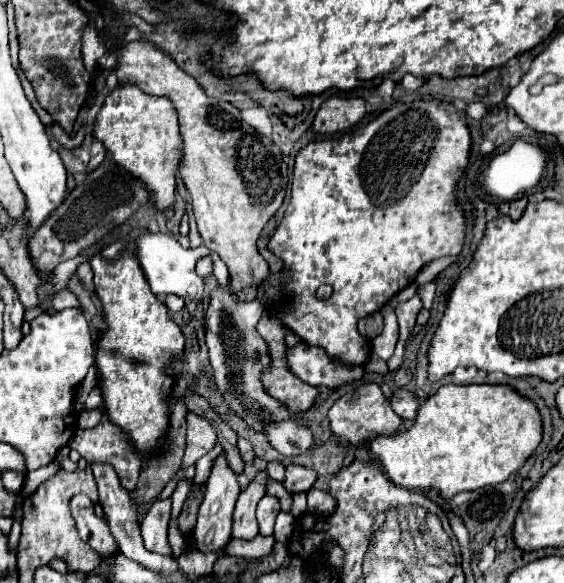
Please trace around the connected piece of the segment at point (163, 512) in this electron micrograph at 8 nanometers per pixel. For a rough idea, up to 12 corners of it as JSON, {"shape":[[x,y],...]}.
{"shape":[[172,498],[154,502],[142,520],[146,550],[172,558]]}

